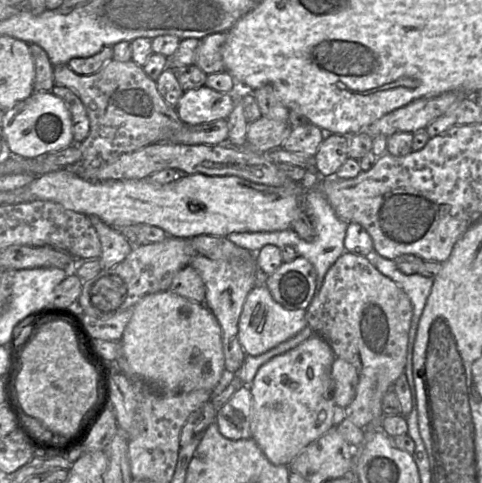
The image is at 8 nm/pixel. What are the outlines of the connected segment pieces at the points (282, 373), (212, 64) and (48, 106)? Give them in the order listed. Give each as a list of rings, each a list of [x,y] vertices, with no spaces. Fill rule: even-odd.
[[[313,334],[258,369],[249,386],[252,395],[251,438],[272,464],[289,465],[305,447],[334,427],[336,404],[332,397],[331,368],[335,358],[328,343]]]
[[[218,32],[199,39],[194,64],[207,75],[226,70],[222,57],[226,39],[227,32]]]
[[[34,92],[6,109],[1,127],[11,155],[26,159],[44,157],[74,143],[70,111],[65,102],[52,92]]]

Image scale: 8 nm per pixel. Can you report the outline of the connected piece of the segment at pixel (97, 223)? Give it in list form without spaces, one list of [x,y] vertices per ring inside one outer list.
[[[90,215],[88,219],[101,243],[99,260],[102,270],[110,269],[122,262],[133,249],[131,243],[118,229],[105,224],[97,216]]]

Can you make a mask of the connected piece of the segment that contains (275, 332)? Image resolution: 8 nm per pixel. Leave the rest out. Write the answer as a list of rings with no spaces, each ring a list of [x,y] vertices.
[[[264,278],[248,293],[238,322],[238,340],[247,356],[258,356],[292,338],[307,326],[306,310],[288,310],[277,303],[264,284]]]

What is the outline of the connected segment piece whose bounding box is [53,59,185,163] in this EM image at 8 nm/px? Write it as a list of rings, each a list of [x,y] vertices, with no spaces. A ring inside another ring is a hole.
[[[132,60],[120,62],[108,61],[99,71],[90,75],[78,75],[67,64],[53,66],[55,85],[70,89],[84,105],[89,119],[89,133],[78,143],[82,158],[100,157],[104,163],[113,162],[121,155],[136,151],[155,143],[168,142],[185,123],[178,117],[174,107],[168,105],[159,94],[156,82],[150,79],[143,68]]]

